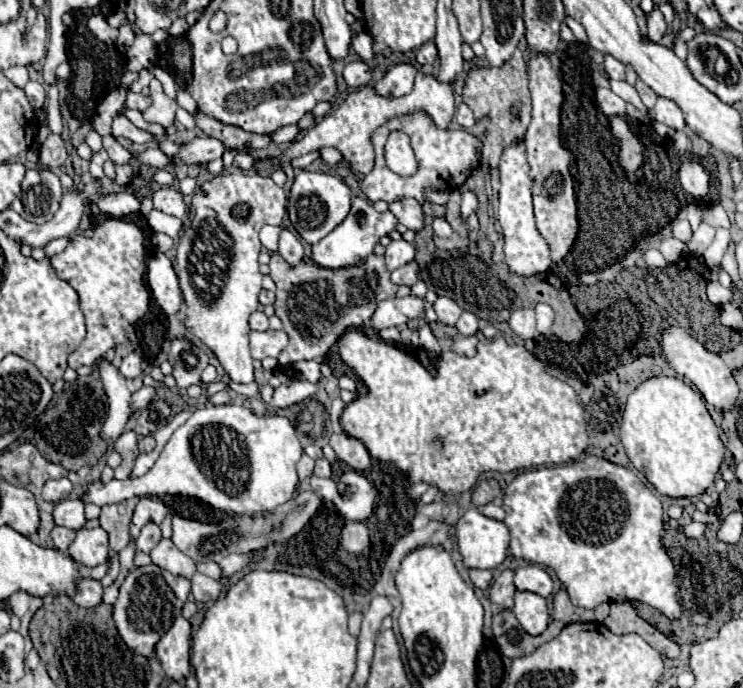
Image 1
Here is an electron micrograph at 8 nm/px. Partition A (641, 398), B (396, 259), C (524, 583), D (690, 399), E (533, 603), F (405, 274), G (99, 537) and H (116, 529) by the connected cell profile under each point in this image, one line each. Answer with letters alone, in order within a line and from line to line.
A D
B
C
E
F
G
H

